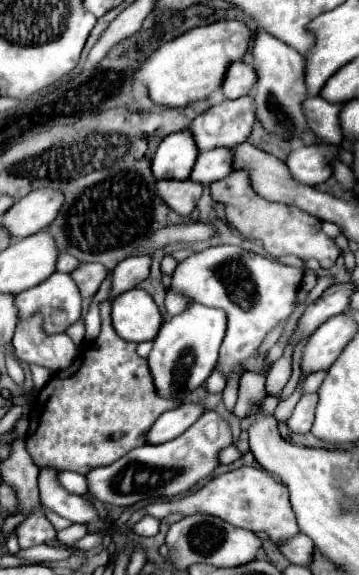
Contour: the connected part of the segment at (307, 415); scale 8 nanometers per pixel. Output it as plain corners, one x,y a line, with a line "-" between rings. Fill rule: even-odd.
316,393
304,395
298,405
294,407
292,417
288,419
288,427
294,433
308,433
314,423
314,409
316,409

